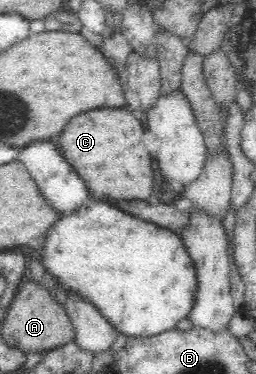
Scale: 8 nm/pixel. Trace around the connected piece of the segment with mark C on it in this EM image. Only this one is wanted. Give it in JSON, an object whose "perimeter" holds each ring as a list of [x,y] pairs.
{"perimeter":[[[104,107],[104,109],[94,109],[86,111],[82,115],[76,115],[62,131],[60,139],[55,139],[58,144],[58,150],[64,154],[66,161],[70,166],[80,174],[80,177],[86,181],[88,191],[94,193],[89,197],[96,200],[110,202],[112,200],[152,200],[154,191],[154,171],[152,171],[152,157],[146,151],[142,143],[144,127],[142,123],[124,109],[114,109],[114,107]]]}

